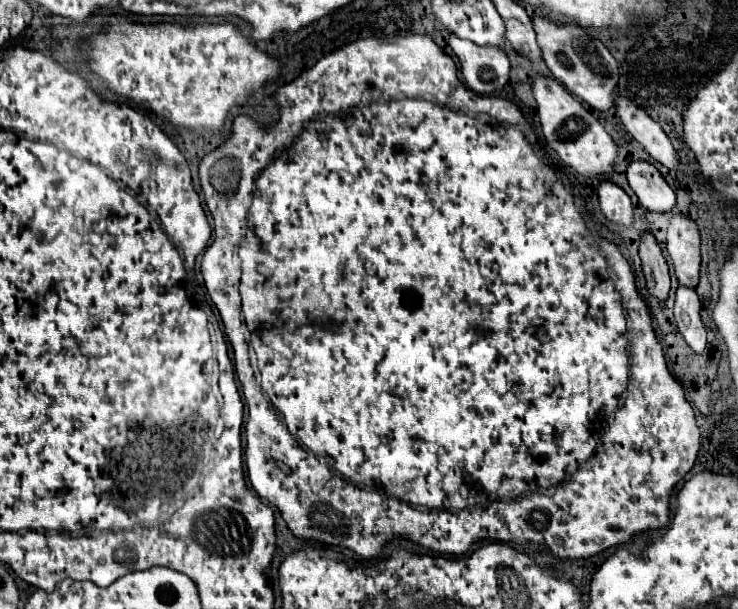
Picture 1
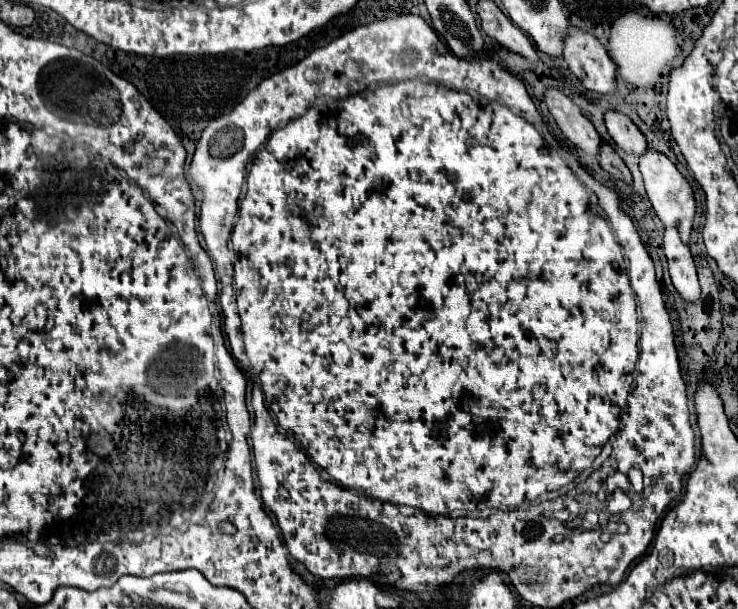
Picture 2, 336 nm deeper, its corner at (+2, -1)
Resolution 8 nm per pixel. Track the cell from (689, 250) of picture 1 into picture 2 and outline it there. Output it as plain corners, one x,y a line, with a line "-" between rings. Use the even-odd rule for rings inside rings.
646,149
644,155
640,155
640,171
644,177
644,187
648,193
648,199
658,215
658,219
664,225
672,225
680,231
680,237
684,243
688,243
690,231
692,231
692,221
694,221
694,213
696,213
696,203
694,203
694,193
690,183
684,179
684,175
676,169
674,161
670,157
666,157
660,151
654,149

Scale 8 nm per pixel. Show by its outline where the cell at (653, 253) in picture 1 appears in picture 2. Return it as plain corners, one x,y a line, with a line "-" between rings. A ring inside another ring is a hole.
606,141
600,143
598,161
600,161
600,167
602,167
604,171
608,171
612,177
616,177
616,179
626,179
626,181
632,179
632,175
630,175
626,163
622,161
622,157
620,157

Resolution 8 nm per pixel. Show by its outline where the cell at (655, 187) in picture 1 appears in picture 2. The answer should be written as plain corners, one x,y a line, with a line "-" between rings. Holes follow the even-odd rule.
606,111
604,121
608,127
608,133
624,151
636,153
636,155
642,155
646,151
646,139
642,131
634,125
634,121
628,115
620,111

